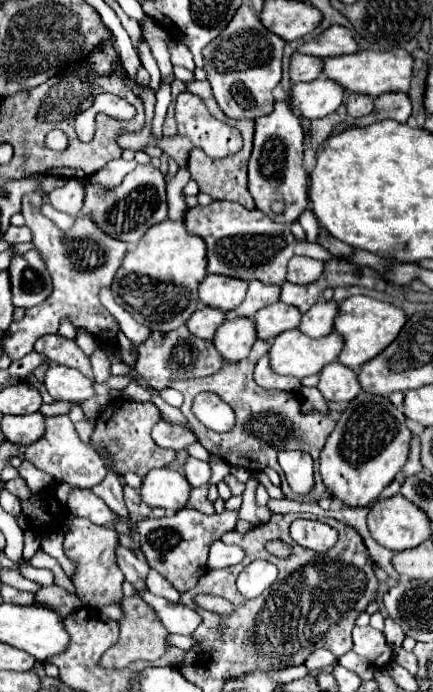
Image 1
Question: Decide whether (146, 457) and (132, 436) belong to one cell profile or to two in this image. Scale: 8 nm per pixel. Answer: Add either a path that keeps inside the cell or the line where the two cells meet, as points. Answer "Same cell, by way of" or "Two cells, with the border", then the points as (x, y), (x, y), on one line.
Same cell, by way of (143, 446)

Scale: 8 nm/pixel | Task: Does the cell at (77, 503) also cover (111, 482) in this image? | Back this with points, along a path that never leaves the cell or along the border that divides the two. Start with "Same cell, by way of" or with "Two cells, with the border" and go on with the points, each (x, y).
Two cells, with the border (90, 489), (90, 491), (93, 494), (96, 494), (96, 496), (102, 498), (107, 503), (107, 506), (110, 506), (123, 520)

